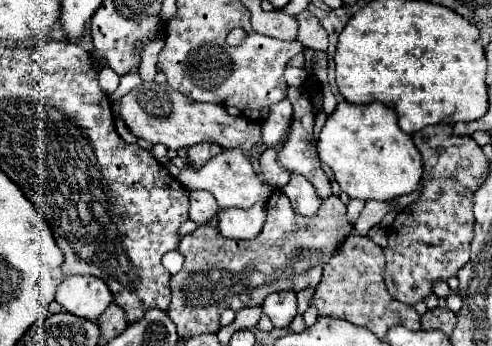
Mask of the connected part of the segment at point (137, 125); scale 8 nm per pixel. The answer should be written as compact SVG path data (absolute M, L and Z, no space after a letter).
M144 82L140 88L120 98L120 116L124 112L124 122L130 132L138 138L146 138L152 144L164 144L166 148L180 150L190 148L198 142L216 142L224 150L240 148L246 158L260 144L260 122L252 122L244 116L230 116L220 104L200 104L192 102L184 94L178 94L168 84Z

